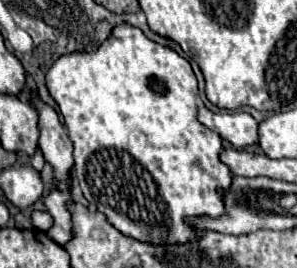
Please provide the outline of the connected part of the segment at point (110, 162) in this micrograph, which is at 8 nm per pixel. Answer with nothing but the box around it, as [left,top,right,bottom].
[47,23,231,243]

